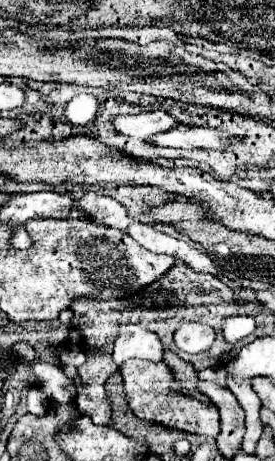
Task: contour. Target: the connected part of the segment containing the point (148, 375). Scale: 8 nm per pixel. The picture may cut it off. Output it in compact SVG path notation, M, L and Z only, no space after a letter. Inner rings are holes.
M127 360L121 364L125 394L131 410L145 420L159 422L169 428L185 430L191 434L217 438L221 430L219 410L213 402L201 402L189 394L171 394L171 382L175 382L175 372L165 362L147 362L147 360Z

